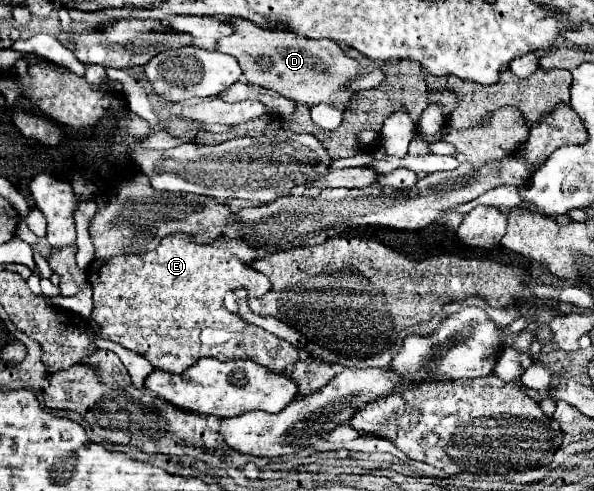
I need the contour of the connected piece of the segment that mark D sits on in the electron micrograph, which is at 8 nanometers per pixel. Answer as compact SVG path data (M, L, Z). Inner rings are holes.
M233 19L235 33L217 43L217 51L233 55L239 61L239 67L251 85L271 89L295 103L307 107L327 103L331 107L349 109L355 99L355 91L349 91L347 85L359 75L361 67L355 59L345 55L345 51L333 41L313 41L287 29L263 29L247 19Z

